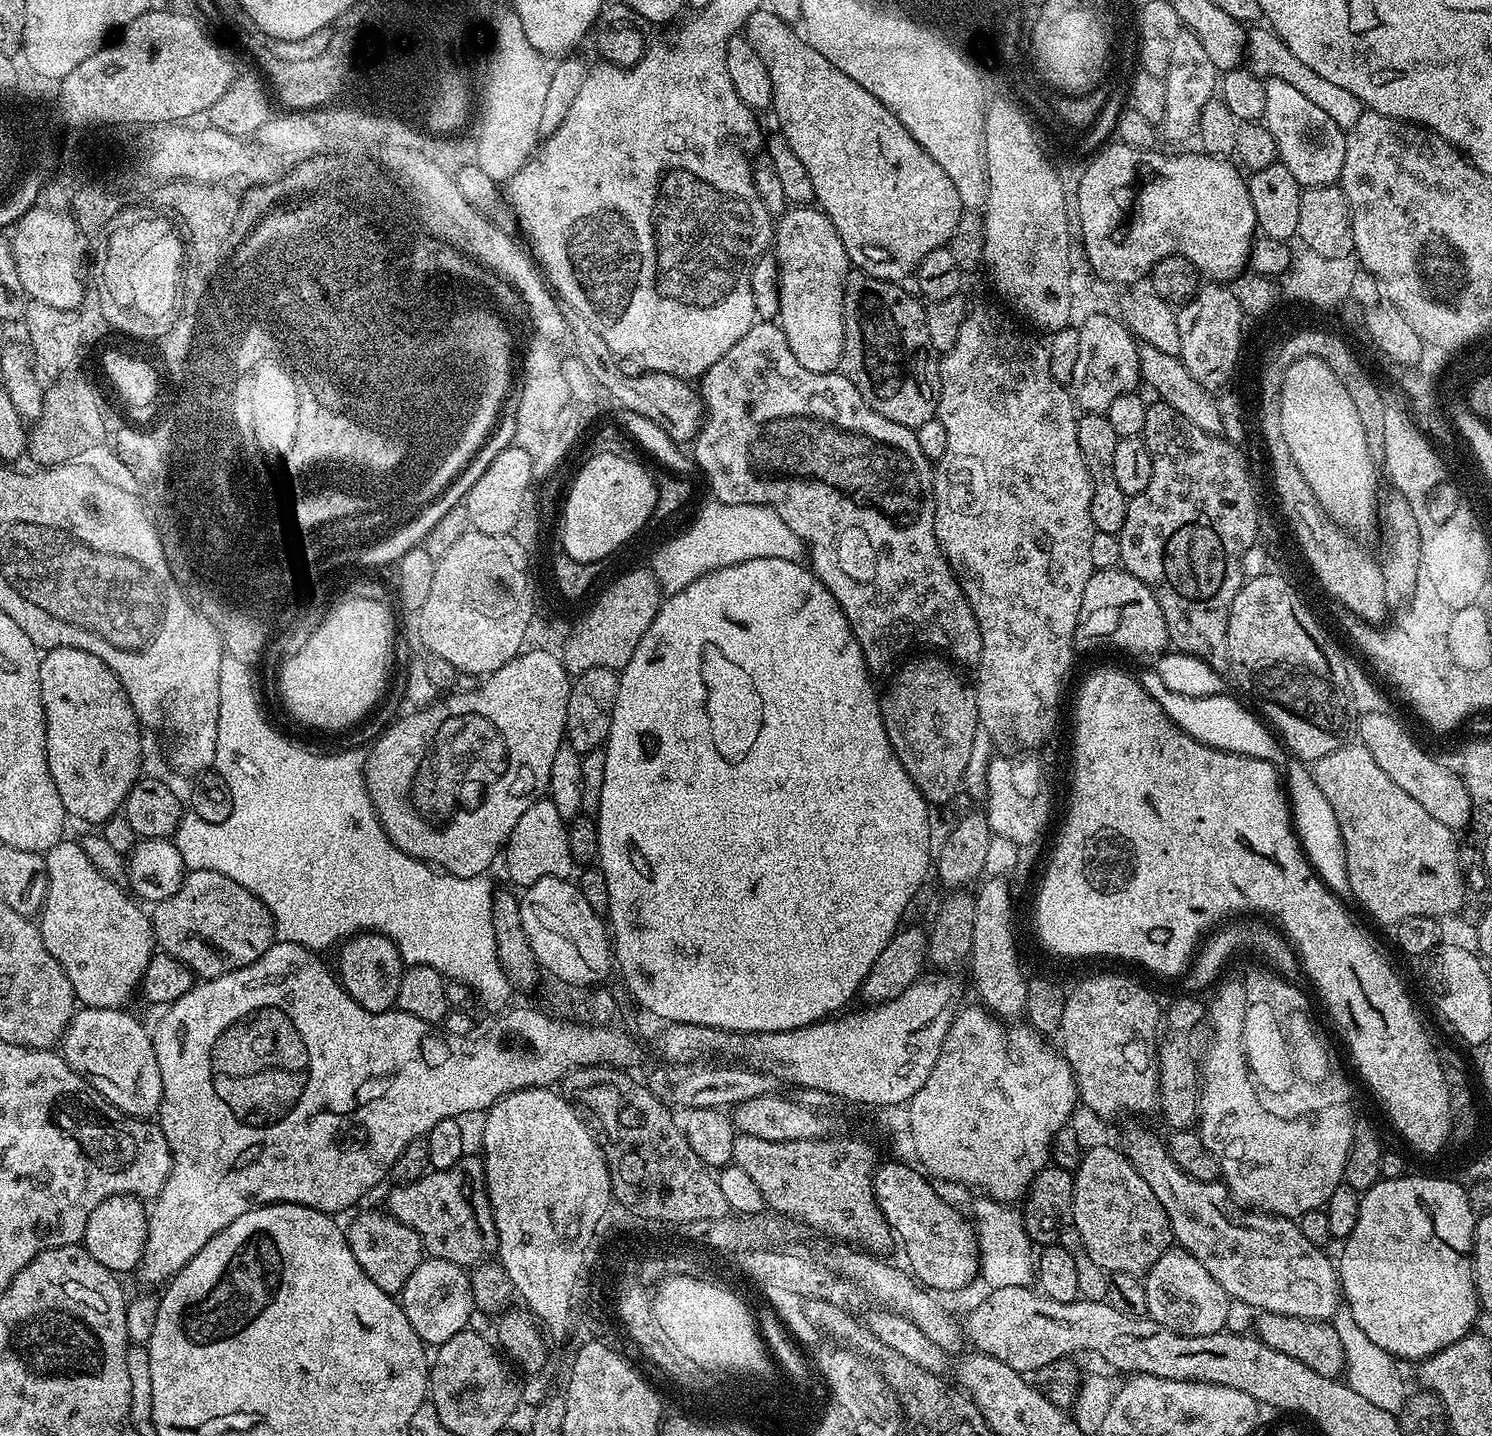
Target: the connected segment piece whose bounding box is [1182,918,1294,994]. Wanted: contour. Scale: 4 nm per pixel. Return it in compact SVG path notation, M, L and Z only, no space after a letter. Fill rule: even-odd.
M1240 918L1227 926L1217 927L1201 943L1195 956L1192 957L1192 962L1182 977L1183 991L1188 994L1200 994L1196 992L1202 991L1203 988L1211 989L1221 979L1222 973L1225 971L1225 969L1223 970L1224 964L1230 963L1239 952L1244 951L1253 952L1254 955L1268 960L1267 967L1277 976L1291 977L1292 964L1294 968L1294 949L1291 943L1275 927L1267 928L1266 925L1259 924L1256 920L1259 919Z

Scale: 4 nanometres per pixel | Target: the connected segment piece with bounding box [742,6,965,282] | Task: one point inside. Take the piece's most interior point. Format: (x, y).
(891, 203)

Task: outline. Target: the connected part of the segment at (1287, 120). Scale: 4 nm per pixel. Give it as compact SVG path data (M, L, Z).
M1269 79L1264 89L1266 90L1266 114L1263 123L1267 124L1270 134L1274 134L1279 163L1284 164L1286 170L1290 170L1290 174L1294 174L1301 189L1336 184L1342 174L1342 162L1346 162L1348 138L1345 129L1340 128L1338 122L1328 117L1319 106L1314 106L1310 98L1305 98L1298 90L1294 90L1294 86L1286 86L1286 82Z

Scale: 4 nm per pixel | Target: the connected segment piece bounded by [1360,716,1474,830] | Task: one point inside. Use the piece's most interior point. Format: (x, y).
(1439, 792)

